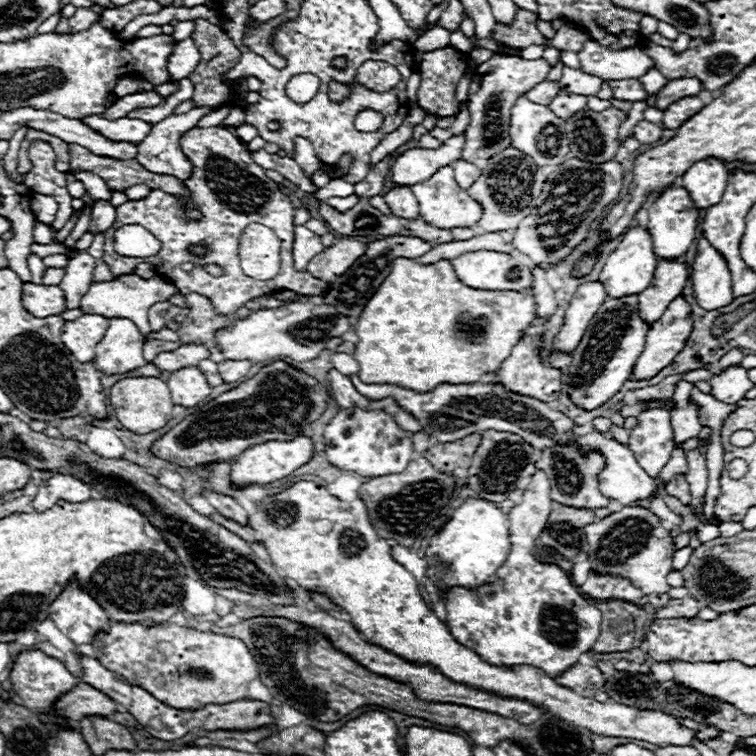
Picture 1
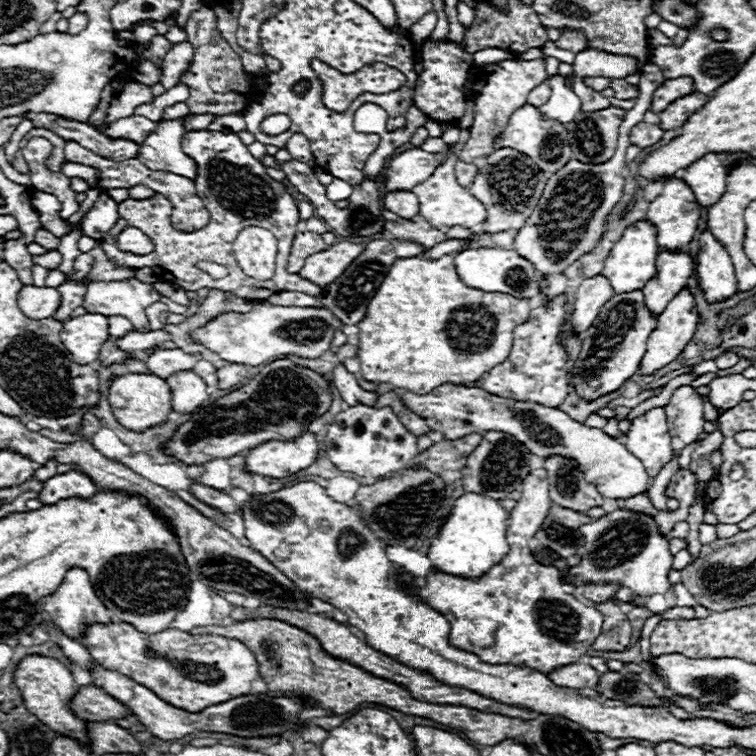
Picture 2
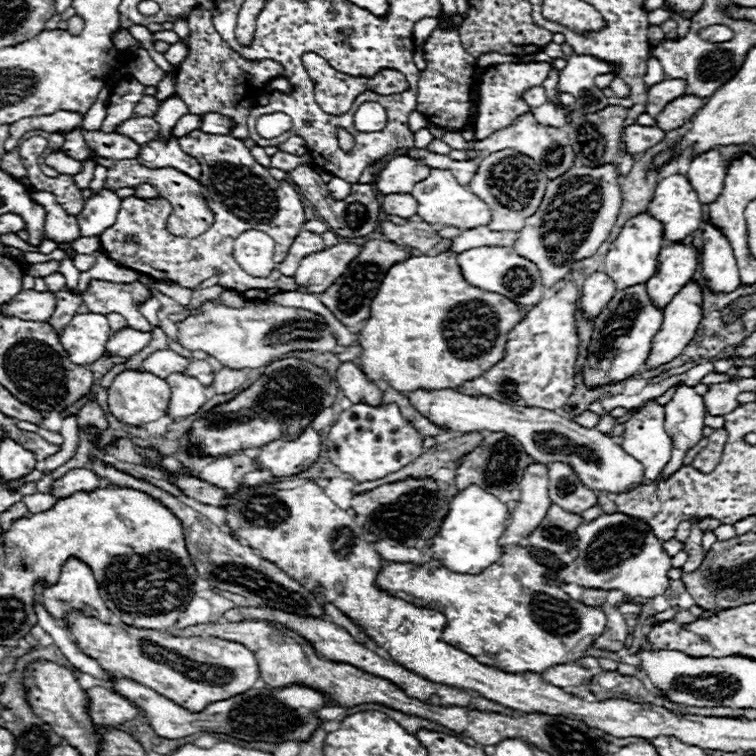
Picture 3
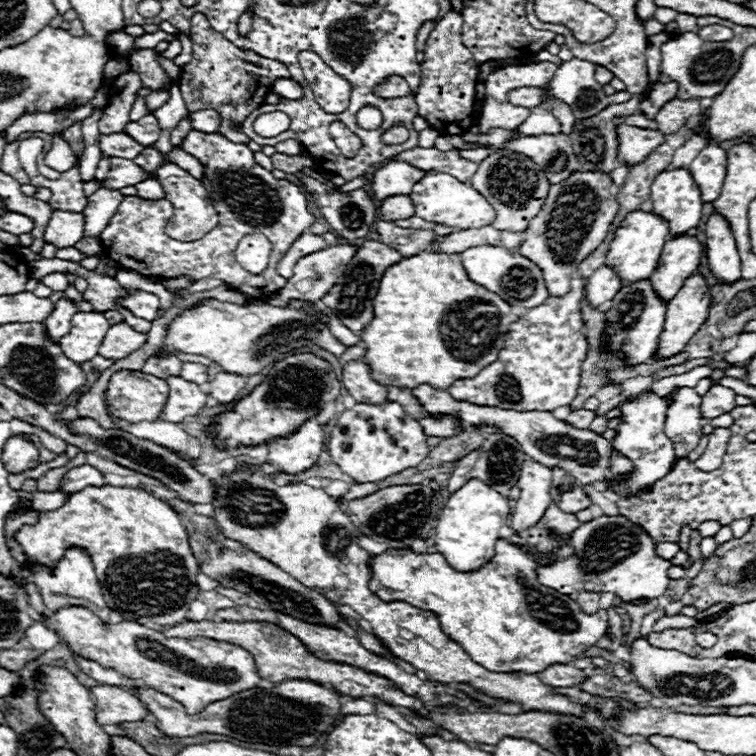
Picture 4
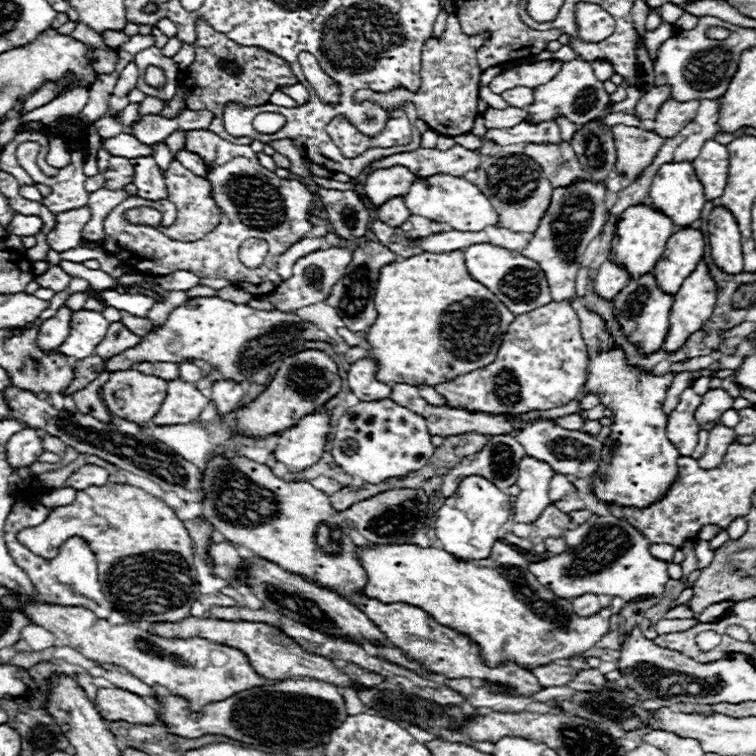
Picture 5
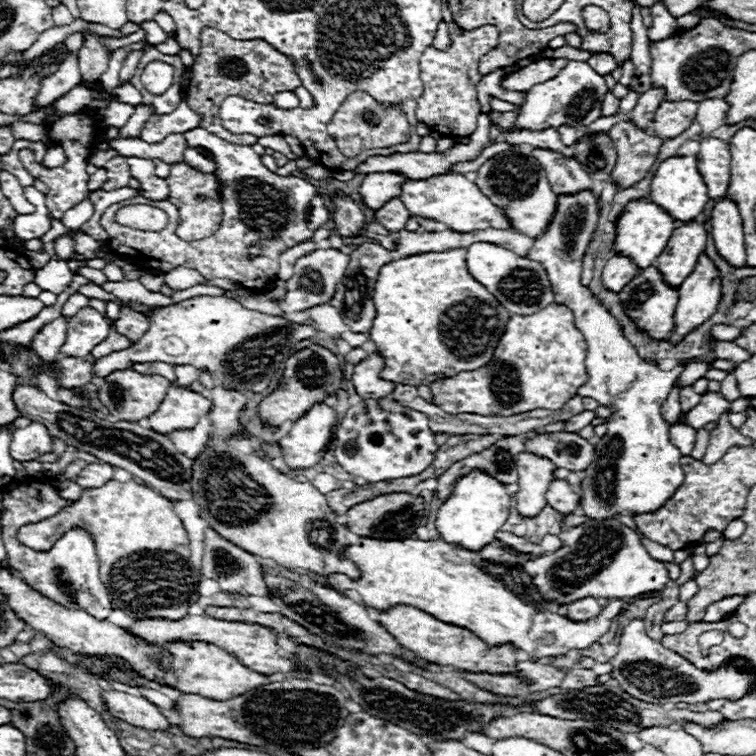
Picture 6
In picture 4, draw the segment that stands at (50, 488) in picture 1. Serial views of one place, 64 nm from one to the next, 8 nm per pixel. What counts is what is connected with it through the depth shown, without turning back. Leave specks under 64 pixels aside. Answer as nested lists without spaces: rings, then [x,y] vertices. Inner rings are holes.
[[[88,464],[68,470],[66,476],[62,478],[58,490],[64,492],[64,494],[74,494],[74,492],[80,492],[86,486],[104,486],[102,472],[96,470],[94,466],[88,466]]]

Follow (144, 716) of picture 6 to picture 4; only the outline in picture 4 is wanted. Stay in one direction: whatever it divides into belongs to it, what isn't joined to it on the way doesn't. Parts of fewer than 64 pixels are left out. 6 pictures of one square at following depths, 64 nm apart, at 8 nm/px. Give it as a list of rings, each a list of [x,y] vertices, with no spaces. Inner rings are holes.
[[[94,686],[90,688],[94,700],[94,712],[98,724],[122,724],[144,720],[148,710],[130,692],[118,686]]]

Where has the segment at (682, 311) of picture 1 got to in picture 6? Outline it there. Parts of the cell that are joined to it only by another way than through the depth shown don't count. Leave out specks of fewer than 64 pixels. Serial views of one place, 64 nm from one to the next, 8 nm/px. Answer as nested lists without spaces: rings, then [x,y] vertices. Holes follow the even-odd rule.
[[[702,254],[694,272],[678,288],[680,300],[674,310],[674,330],[668,338],[672,344],[678,344],[684,334],[704,324],[716,312],[722,298],[720,288],[722,284],[714,262]]]

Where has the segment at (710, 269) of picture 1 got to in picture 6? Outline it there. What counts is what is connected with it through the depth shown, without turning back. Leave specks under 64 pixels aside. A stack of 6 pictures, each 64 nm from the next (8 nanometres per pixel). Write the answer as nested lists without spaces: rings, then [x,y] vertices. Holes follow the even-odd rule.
[[[722,200],[714,206],[710,216],[710,234],[720,258],[734,268],[742,268],[746,264],[742,218],[732,200]]]

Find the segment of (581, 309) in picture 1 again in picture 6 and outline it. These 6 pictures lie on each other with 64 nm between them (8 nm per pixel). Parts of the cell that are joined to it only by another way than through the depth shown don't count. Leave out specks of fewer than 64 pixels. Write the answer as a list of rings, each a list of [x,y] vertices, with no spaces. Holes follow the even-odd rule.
[[[614,256],[606,262],[606,266],[602,270],[602,284],[610,292],[620,292],[636,274],[638,274],[638,270],[636,270],[636,266],[632,266],[632,262],[628,262],[628,258]]]

